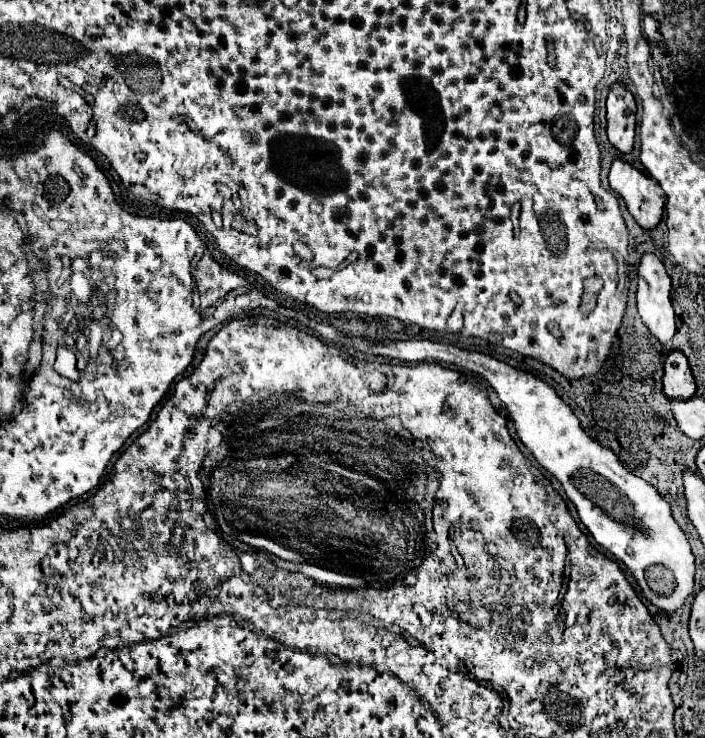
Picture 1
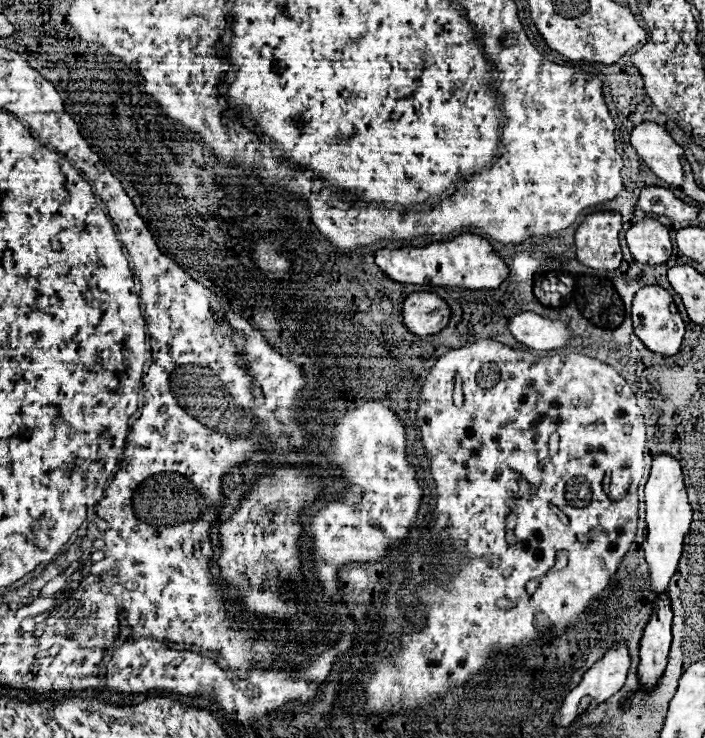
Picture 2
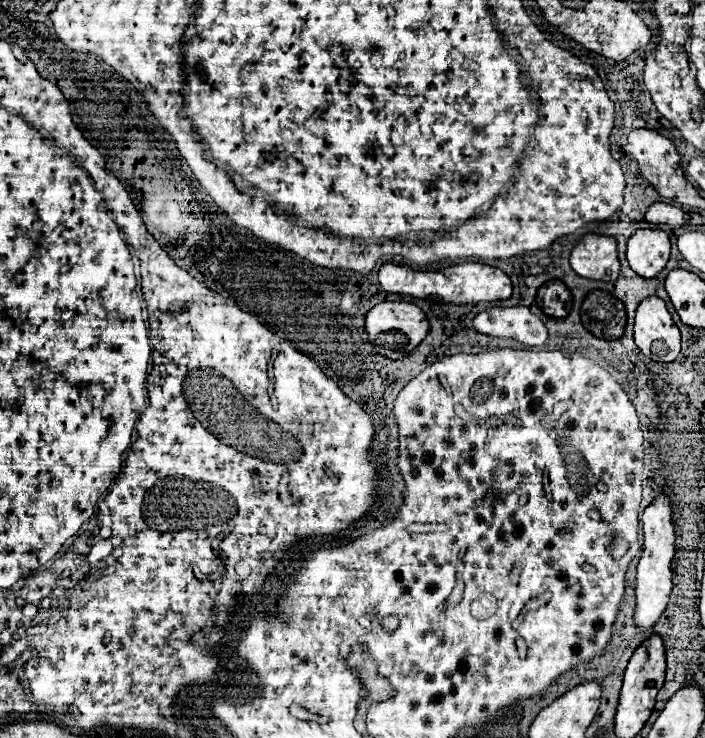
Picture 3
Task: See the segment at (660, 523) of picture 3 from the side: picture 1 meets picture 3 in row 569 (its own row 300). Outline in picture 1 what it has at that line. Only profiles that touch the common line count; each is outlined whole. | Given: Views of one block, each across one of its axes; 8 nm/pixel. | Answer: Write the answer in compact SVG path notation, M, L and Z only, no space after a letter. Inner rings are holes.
M644 254L638 268L638 314L652 336L662 344L676 334L676 316L670 300L670 276L654 254Z

